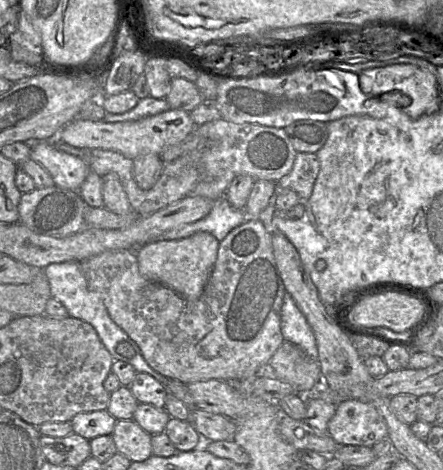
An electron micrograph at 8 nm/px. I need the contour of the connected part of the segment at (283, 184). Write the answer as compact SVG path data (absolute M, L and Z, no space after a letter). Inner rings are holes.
M297 152L291 171L277 182L277 189L292 189L301 201L306 201L312 194L319 171L316 153Z

